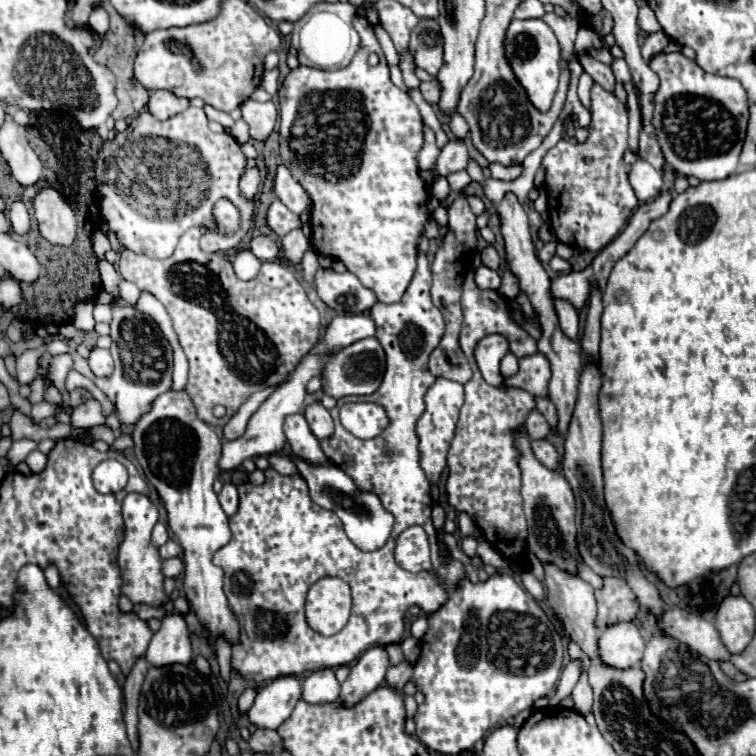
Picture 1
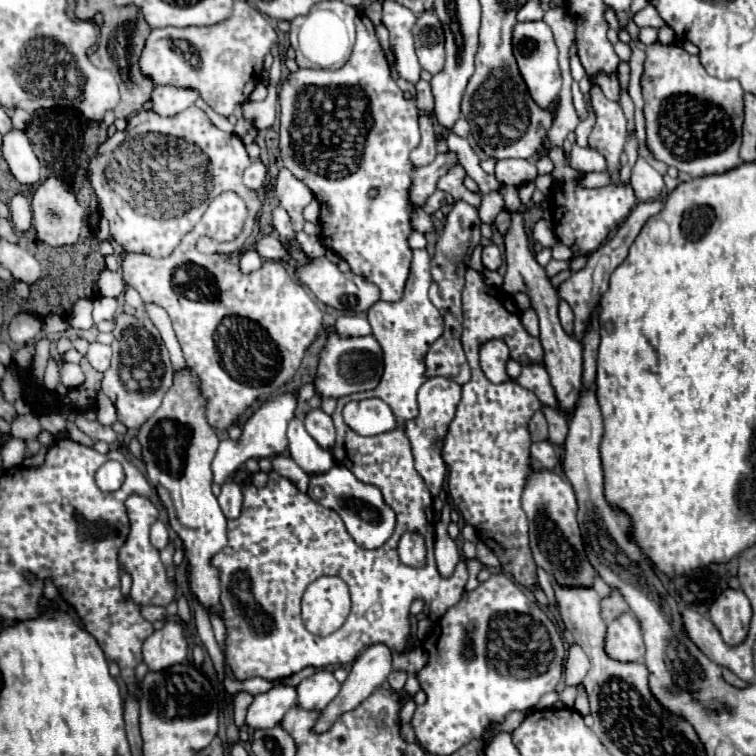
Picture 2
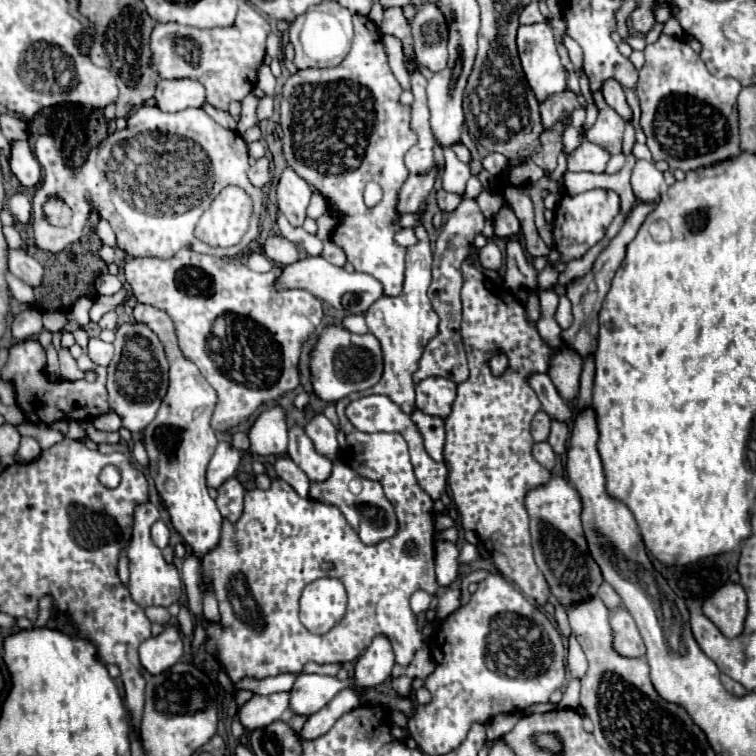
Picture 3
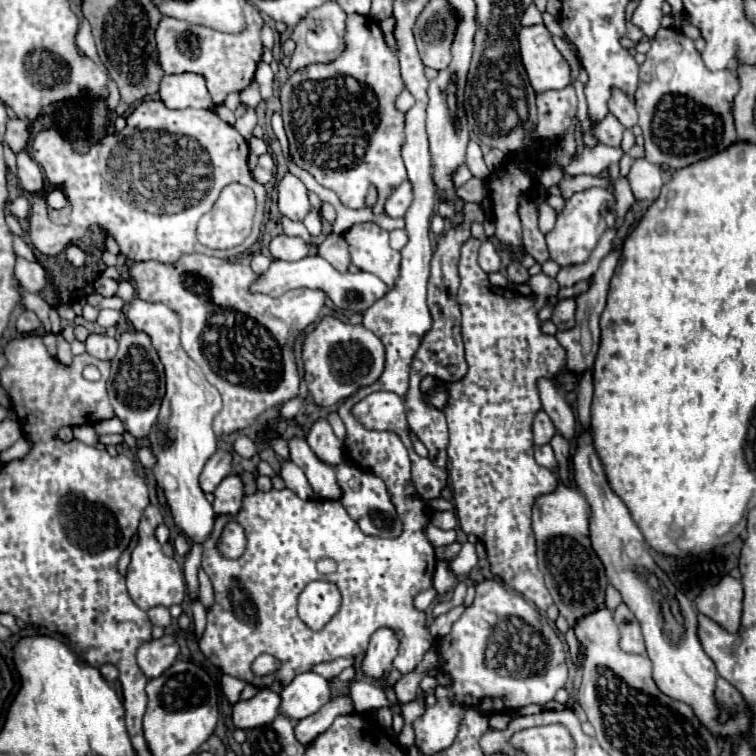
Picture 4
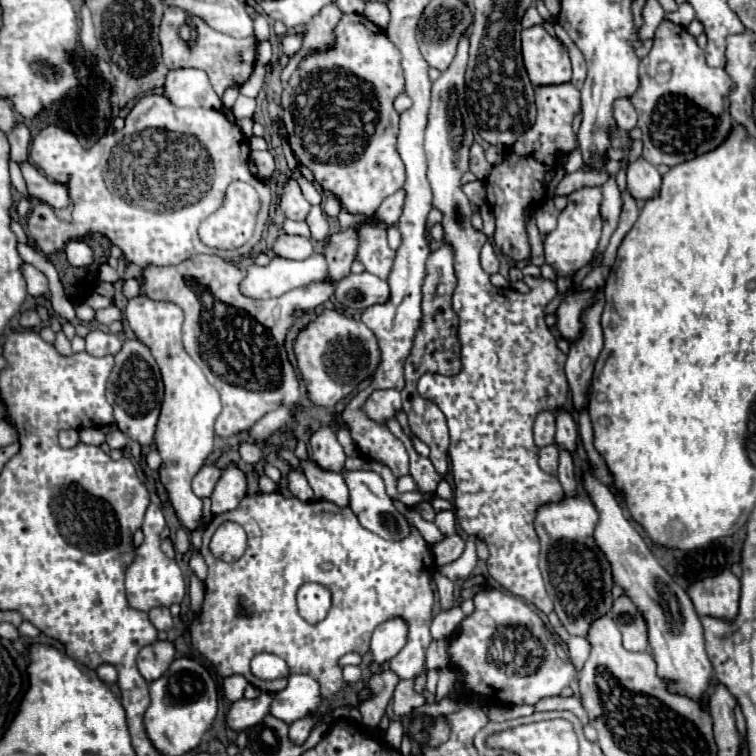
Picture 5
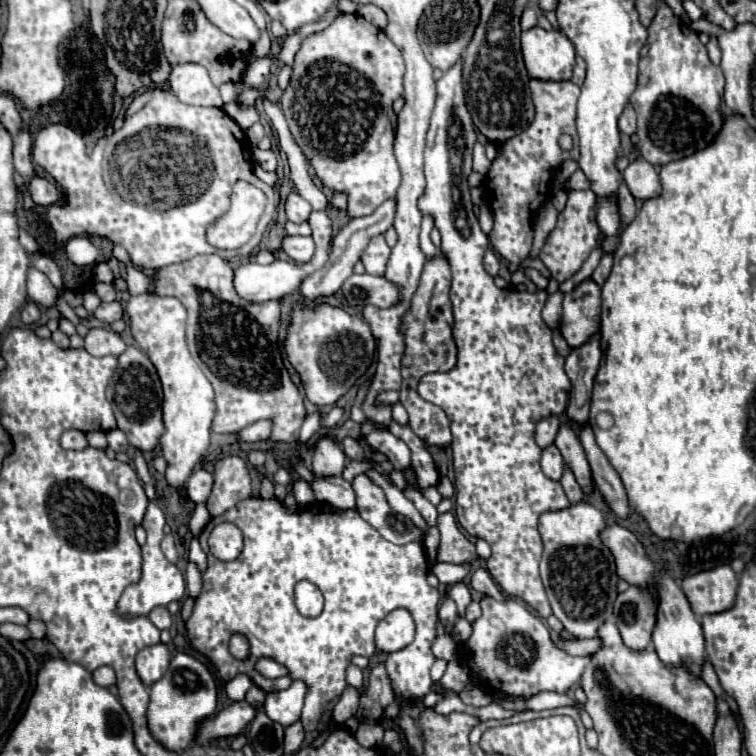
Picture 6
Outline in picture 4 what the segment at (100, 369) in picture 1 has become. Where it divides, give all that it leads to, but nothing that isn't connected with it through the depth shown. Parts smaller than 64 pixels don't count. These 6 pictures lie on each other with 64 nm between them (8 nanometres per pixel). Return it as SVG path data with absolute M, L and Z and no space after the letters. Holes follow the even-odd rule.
M90 334L84 344L86 344L86 352L100 360L112 360L118 350L116 338L110 338L106 334Z

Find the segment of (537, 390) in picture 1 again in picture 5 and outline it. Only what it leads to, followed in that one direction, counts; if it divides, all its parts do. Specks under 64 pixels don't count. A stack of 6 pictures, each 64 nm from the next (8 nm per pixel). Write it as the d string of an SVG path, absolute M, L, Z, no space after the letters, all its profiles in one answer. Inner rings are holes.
M564 410L556 412L556 446L560 450L568 450L570 454L576 452L578 444L578 428L572 416Z

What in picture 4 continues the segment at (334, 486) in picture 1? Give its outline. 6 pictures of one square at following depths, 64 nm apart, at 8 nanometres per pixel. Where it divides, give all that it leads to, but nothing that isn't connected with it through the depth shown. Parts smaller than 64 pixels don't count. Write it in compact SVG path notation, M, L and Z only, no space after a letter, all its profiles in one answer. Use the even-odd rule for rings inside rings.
M346 462L336 466L336 474L338 474L338 484L344 490L344 496L340 498L340 504L350 512L350 516L360 524L360 528L366 534L372 536L380 536L380 538L396 538L402 534L402 522L396 514L396 508L390 500L390 494L386 490L386 484L380 476L360 470L356 466L348 466Z

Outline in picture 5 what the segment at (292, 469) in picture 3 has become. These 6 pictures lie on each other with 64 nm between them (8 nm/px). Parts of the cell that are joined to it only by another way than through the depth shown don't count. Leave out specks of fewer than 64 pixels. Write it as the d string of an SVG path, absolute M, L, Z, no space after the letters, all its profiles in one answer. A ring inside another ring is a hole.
M290 470L290 474L286 476L288 478L288 490L302 502L312 502L314 500L314 492L306 480L304 474L296 472L296 470Z

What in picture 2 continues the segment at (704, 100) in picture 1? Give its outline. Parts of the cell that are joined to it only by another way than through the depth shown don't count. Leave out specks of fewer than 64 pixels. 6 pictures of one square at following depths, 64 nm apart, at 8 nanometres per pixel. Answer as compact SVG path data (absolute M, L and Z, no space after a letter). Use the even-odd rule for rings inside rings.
M654 42L642 48L646 52L642 74L644 118L648 148L654 158L690 176L706 176L710 172L726 172L740 164L738 148L742 142L742 86L738 80L720 80L710 76L700 64L698 56L690 56L680 44Z

